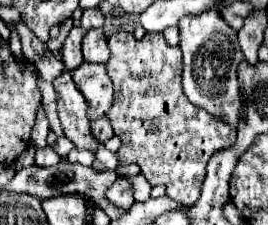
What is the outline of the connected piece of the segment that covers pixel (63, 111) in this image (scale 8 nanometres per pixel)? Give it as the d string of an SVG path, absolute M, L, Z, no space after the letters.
M68 69L54 81L54 89L58 91L58 117L60 117L64 135L78 149L96 151L98 141L94 141L90 133L90 121L86 117L86 99L76 89Z

